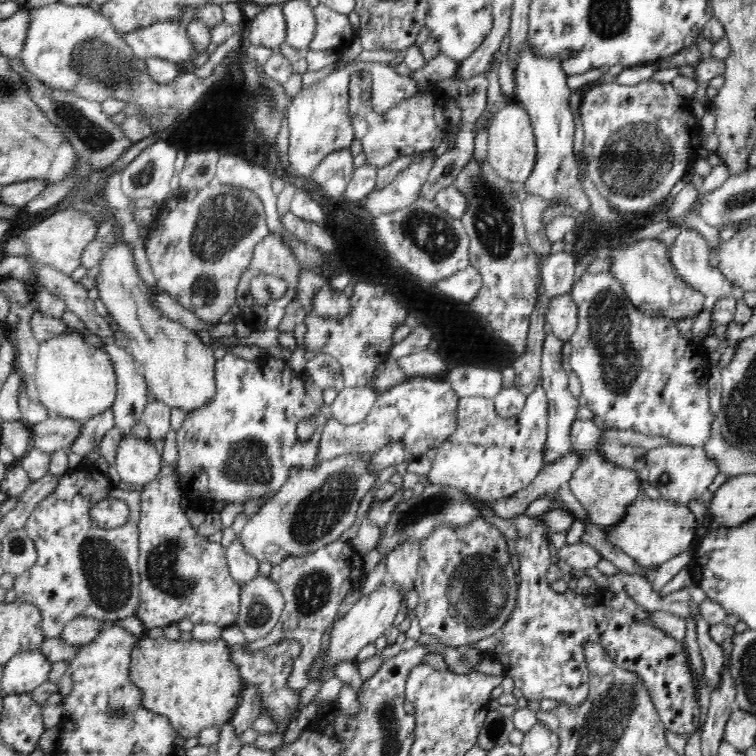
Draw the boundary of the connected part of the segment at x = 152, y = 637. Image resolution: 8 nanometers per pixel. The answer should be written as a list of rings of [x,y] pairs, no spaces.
[[[146,633],[134,644],[131,653],[130,679],[142,691],[142,707],[168,717],[172,723],[176,736],[192,738],[197,736],[204,728],[223,724],[230,720],[233,712],[240,702],[240,694],[244,686],[243,679],[232,663],[232,648],[222,637],[215,641],[173,640],[161,633]]]

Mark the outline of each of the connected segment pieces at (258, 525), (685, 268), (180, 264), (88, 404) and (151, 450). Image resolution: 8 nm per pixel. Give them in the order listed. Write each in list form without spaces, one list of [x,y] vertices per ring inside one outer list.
[[[348,453],[338,455],[333,459],[320,460],[311,469],[294,467],[279,491],[275,492],[244,526],[239,538],[245,552],[249,556],[254,556],[254,559],[259,562],[266,561],[274,566],[281,564],[287,557],[302,557],[324,546],[339,542],[340,536],[356,522],[356,512],[360,508],[362,498],[378,480],[378,475],[368,471],[373,455],[372,453],[363,455],[362,453]]]
[[[682,228],[680,234],[669,248],[669,259],[675,268],[675,273],[688,285],[704,295],[704,306],[710,310],[720,297],[741,296],[743,291],[738,286],[728,282],[718,267],[710,265],[712,253],[708,241],[696,229]]]
[[[214,182],[189,196],[167,197],[158,204],[154,217],[145,249],[158,288],[193,312],[200,321],[218,325],[222,316],[235,303],[240,276],[248,268],[256,244],[269,233],[262,201],[247,188]]]
[[[69,329],[40,342],[36,358],[35,384],[38,402],[55,416],[86,422],[114,404],[117,376],[109,354],[86,342],[84,335]]]
[[[124,435],[118,444],[115,468],[121,480],[128,484],[142,488],[152,482],[160,474],[162,462],[162,457],[149,438],[138,439]]]

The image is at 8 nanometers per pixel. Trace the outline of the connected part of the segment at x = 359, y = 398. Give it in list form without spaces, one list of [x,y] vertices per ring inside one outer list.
[[[368,384],[365,388],[344,388],[331,403],[331,414],[338,422],[355,423],[364,420],[374,406],[378,394]]]

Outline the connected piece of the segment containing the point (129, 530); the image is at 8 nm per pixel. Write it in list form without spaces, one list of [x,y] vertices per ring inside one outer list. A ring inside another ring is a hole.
[[[76,472],[61,476],[56,490],[40,500],[28,517],[24,530],[36,546],[38,558],[36,565],[15,578],[13,589],[20,601],[32,604],[41,612],[41,628],[48,638],[61,636],[67,622],[78,617],[89,617],[101,621],[117,621],[136,613],[140,603],[139,585],[139,529],[141,491],[127,491],[112,485],[102,472]],[[116,498],[126,502],[130,516],[126,524],[117,528],[104,529],[92,525],[90,511],[100,500]]]

